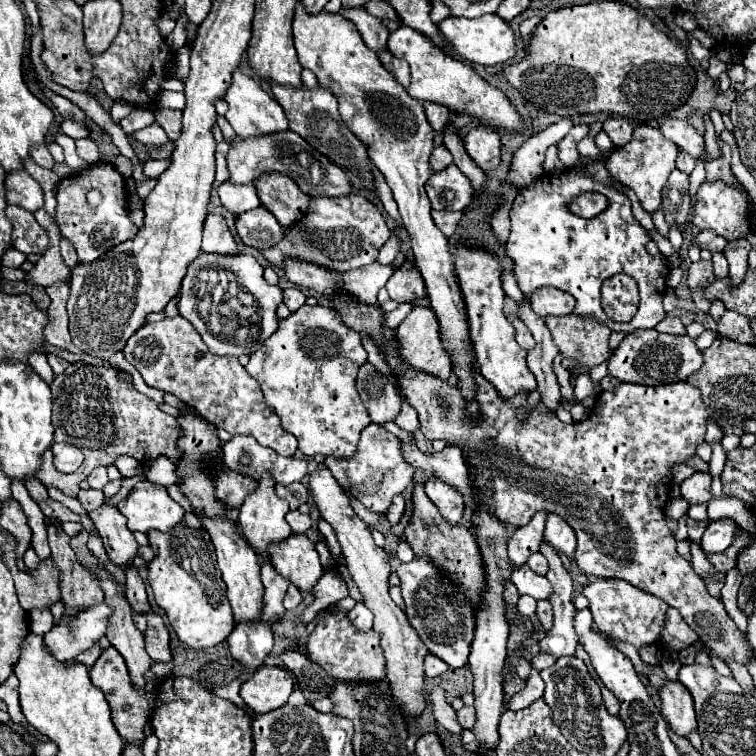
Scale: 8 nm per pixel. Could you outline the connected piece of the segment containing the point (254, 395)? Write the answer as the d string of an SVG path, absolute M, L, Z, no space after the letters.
M181 315L143 325L129 337L123 355L149 387L173 393L177 399L197 409L215 427L221 427L231 435L251 435L259 445L269 447L283 457L295 455L297 439L281 427L279 417L265 405L259 383L245 373L237 357L209 353L195 327Z

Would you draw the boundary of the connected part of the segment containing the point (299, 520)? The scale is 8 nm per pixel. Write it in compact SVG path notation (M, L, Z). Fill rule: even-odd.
M289 511L285 519L287 519L289 527L291 527L295 533L305 533L305 531L309 531L309 527L311 527L311 517L309 517L309 515L303 515L303 513L299 513L299 511Z

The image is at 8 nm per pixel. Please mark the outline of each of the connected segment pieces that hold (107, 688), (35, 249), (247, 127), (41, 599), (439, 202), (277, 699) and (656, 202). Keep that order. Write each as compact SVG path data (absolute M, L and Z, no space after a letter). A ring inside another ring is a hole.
M107 647L101 653L101 657L97 659L97 663L93 665L93 669L89 671L89 677L91 677L91 683L103 691L103 695L111 707L113 725L119 731L119 735L125 741L143 743L145 727L147 727L147 719L149 719L149 701L147 701L145 689L135 689L135 685L131 685L131 677L127 673L127 665L125 665L121 653L115 647Z
M9 205L7 217L13 223L13 247L21 253L39 253L43 255L49 249L47 231L35 221L33 213L23 207Z
M235 69L233 73L233 81L231 87L227 89L227 93L223 95L223 99L227 101L229 109L225 113L225 119L231 123L231 127L235 129L235 133L239 137L251 137L251 135L269 135L275 131L287 131L289 123L287 117L283 113L283 109L279 107L279 103L267 93L267 89L255 81L249 75L243 75L239 69Z
M5 551L5 553L1 553L1 557L13 575L15 591L17 591L19 603L25 611L29 611L33 607L49 609L53 603L59 601L59 571L55 569L55 563L51 559L41 561L39 571L23 573L15 565L13 551Z
M449 165L443 171L433 173L433 177L425 183L427 197L433 209L445 211L463 211L471 203L471 183L457 169L457 165Z
M263 665L241 685L241 699L255 713L283 707L293 691L293 675L283 667Z
M641 125L635 129L633 139L627 145L615 147L611 151L609 159L605 161L605 167L613 179L617 179L621 185L633 189L641 207L653 215L661 205L661 189L665 187L669 173L675 169L677 151L679 151L679 147L675 143L671 143L669 139L665 139L659 129Z

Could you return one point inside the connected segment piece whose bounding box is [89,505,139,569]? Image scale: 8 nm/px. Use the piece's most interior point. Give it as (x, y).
(120, 545)

